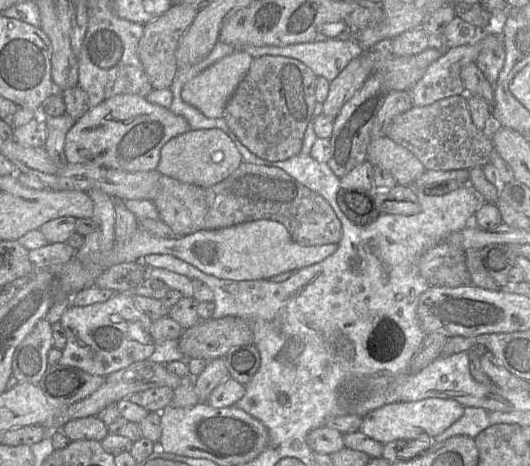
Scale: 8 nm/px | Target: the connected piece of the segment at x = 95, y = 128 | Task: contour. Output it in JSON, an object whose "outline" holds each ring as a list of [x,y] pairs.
{"outline":[[[119,94],[90,108],[76,121],[66,134],[64,153],[71,164],[96,164],[127,172],[152,171],[157,169],[162,147],[173,137],[190,129],[187,120],[173,114],[169,108],[150,103],[145,97],[136,94]]]}

